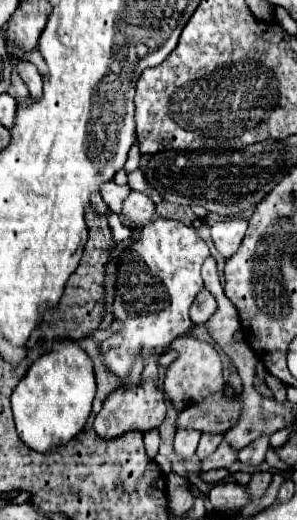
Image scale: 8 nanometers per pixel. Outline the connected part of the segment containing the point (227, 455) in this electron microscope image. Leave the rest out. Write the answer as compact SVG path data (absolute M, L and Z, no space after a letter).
M222 440L220 448L212 456L200 462L200 470L206 472L206 470L216 470L216 468L228 468L232 462L236 462L236 452L228 446L226 440Z

